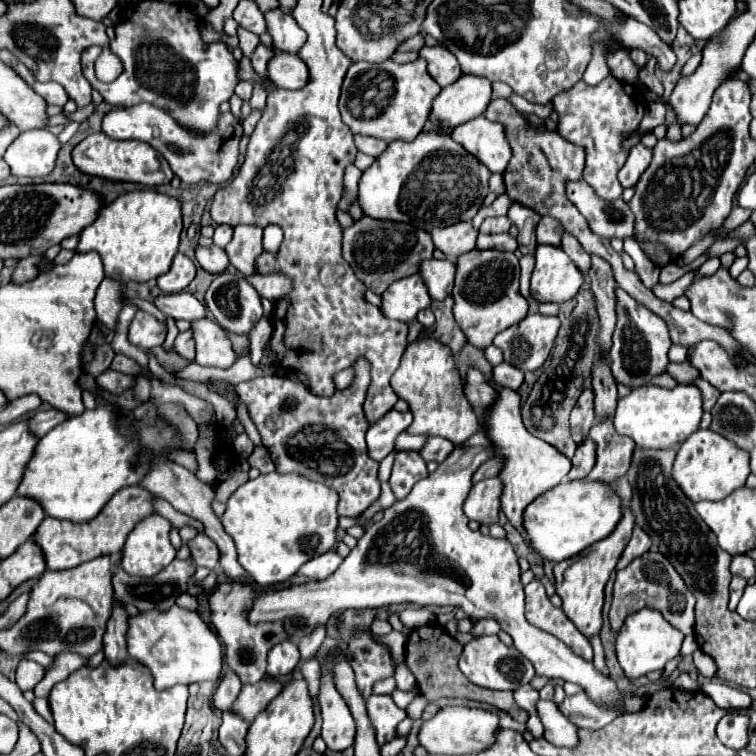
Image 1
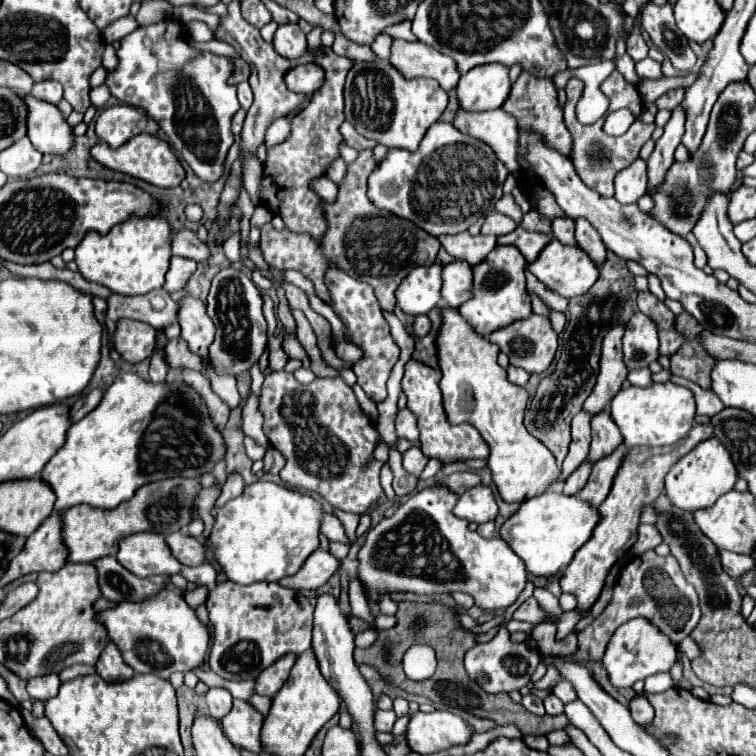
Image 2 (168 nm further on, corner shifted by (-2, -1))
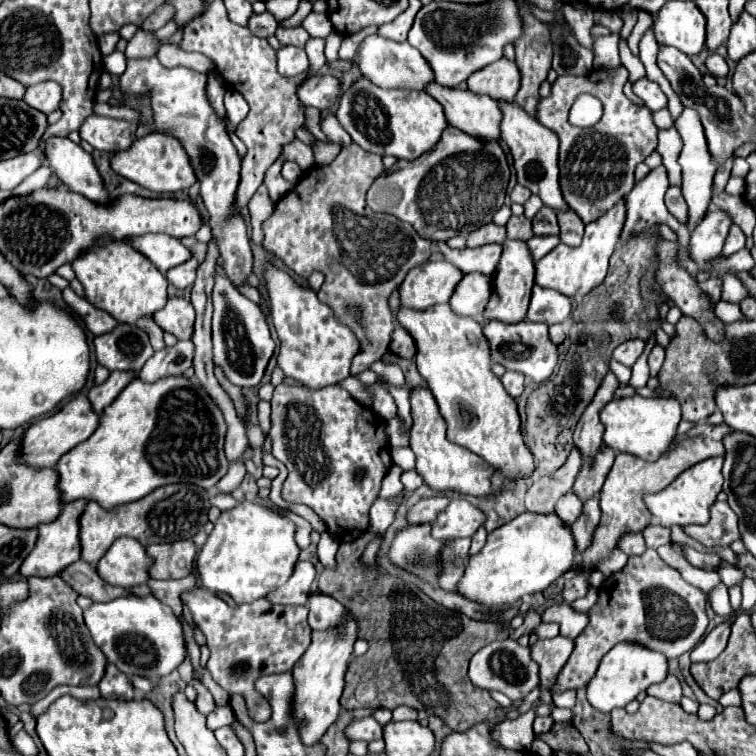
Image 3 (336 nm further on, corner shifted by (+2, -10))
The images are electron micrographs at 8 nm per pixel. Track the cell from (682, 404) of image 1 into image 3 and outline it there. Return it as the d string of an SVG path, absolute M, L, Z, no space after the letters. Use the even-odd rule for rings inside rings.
M619 398L611 400L601 410L601 422L605 426L603 440L617 452L629 452L643 460L659 460L677 436L677 426L681 422L681 406L677 398Z

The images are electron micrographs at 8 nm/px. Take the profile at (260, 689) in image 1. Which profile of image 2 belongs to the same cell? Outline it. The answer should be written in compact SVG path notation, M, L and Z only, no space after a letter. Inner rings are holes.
M233 701L233 709L227 713L227 717L221 719L221 727L227 735L227 739L237 747L251 753L261 753L259 743L259 731L261 731L263 717L247 703L247 701Z

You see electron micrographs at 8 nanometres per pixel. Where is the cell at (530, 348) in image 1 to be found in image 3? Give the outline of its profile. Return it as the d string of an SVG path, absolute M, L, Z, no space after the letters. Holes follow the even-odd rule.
M489 322L483 326L483 334L491 346L493 362L499 362L507 370L521 372L533 382L545 382L555 366L557 366L557 346L549 340L547 324L533 324L533 322L519 322L519 324L503 324L503 322Z

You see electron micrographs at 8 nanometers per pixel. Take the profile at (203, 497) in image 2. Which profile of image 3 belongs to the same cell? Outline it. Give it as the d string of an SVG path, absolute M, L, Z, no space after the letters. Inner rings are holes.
M189 574L183 580L151 580L149 588L153 590L153 594L167 606L171 606L171 610L175 612L175 616L181 616L181 594L187 590L193 590L197 586L197 576Z

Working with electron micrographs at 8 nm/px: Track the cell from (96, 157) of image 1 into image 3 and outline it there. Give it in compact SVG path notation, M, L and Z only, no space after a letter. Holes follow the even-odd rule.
M151 132L143 138L137 138L135 144L127 150L115 152L111 156L111 168L115 174L151 190L157 194L171 194L179 190L187 190L195 182L195 174L191 172L191 164L187 160L187 154L183 152L183 146L179 140L167 134Z

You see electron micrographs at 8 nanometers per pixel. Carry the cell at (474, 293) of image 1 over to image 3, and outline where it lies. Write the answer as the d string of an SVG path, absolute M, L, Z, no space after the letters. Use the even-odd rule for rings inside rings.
M507 240L503 244L503 254L501 254L501 260L493 274L493 294L485 306L485 312L483 312L483 326L489 324L491 320L499 320L505 324L521 322L527 314L533 278L535 278L535 264L531 260L531 254L527 254L527 244Z

